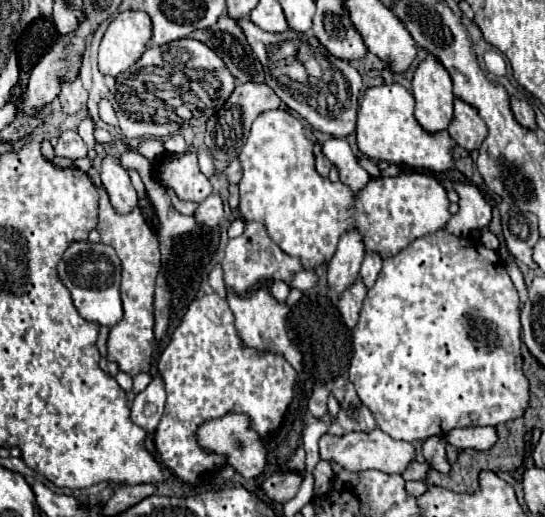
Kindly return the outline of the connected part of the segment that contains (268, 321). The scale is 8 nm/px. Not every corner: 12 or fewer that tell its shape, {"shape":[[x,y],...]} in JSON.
{"shape":[[265,286],[229,292],[227,302],[245,346],[283,354],[303,368],[285,319],[301,292],[277,302]]}

